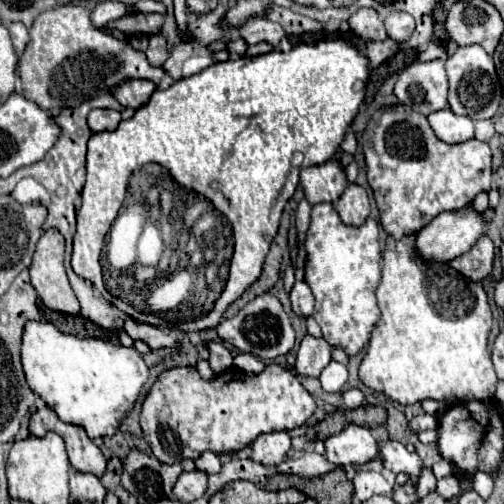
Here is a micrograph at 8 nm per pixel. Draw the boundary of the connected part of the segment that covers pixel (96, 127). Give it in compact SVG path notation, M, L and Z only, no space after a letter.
M92 110L88 114L88 126L92 132L116 130L118 124L120 124L120 112L118 110Z

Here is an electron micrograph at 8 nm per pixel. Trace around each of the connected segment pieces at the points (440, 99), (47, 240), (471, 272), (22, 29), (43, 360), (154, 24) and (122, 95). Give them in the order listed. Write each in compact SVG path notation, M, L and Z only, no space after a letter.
M444 60L412 62L400 72L394 94L402 104L424 116L444 110L448 106L448 76Z
M50 228L40 236L30 266L30 278L46 308L72 316L80 312L78 298L74 296L64 270L64 238L56 228Z
M482 234L476 246L472 246L466 254L454 258L450 266L460 274L464 274L466 278L470 278L472 282L480 282L490 274L492 262L494 262L494 244L486 234Z
M20 22L10 24L10 38L12 38L12 44L14 44L16 56L22 56L24 54L24 46L28 46L28 38L30 38L28 28L24 24L20 24Z
M28 322L24 326L22 366L28 386L58 414L58 418L62 422L72 422L74 426L84 428L92 440L114 436L120 430L124 416L134 410L134 404L144 384L148 382L148 366L134 348L114 346L110 342L94 338L78 338L62 334L50 322Z
M134 12L130 16L122 16L122 18L116 18L112 22L108 22L110 28L116 28L120 32L126 32L126 34L158 34L160 28L164 24L164 16L160 14L142 14L142 12Z
M124 80L116 88L112 88L110 92L124 108L136 110L136 108L140 108L142 104L148 102L148 98L152 96L154 90L156 90L154 82L148 82L148 80Z

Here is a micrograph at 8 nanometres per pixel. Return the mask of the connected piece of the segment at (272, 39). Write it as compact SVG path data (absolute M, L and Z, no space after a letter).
M252 17L239 29L240 36L246 40L246 44L260 44L268 42L272 46L278 46L280 40L286 36L284 28L276 22L265 17Z

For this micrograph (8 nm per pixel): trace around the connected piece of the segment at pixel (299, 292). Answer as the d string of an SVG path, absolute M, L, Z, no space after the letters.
M298 280L290 292L290 302L292 302L292 310L298 316L310 316L314 310L314 294L310 290L310 286L304 280Z

